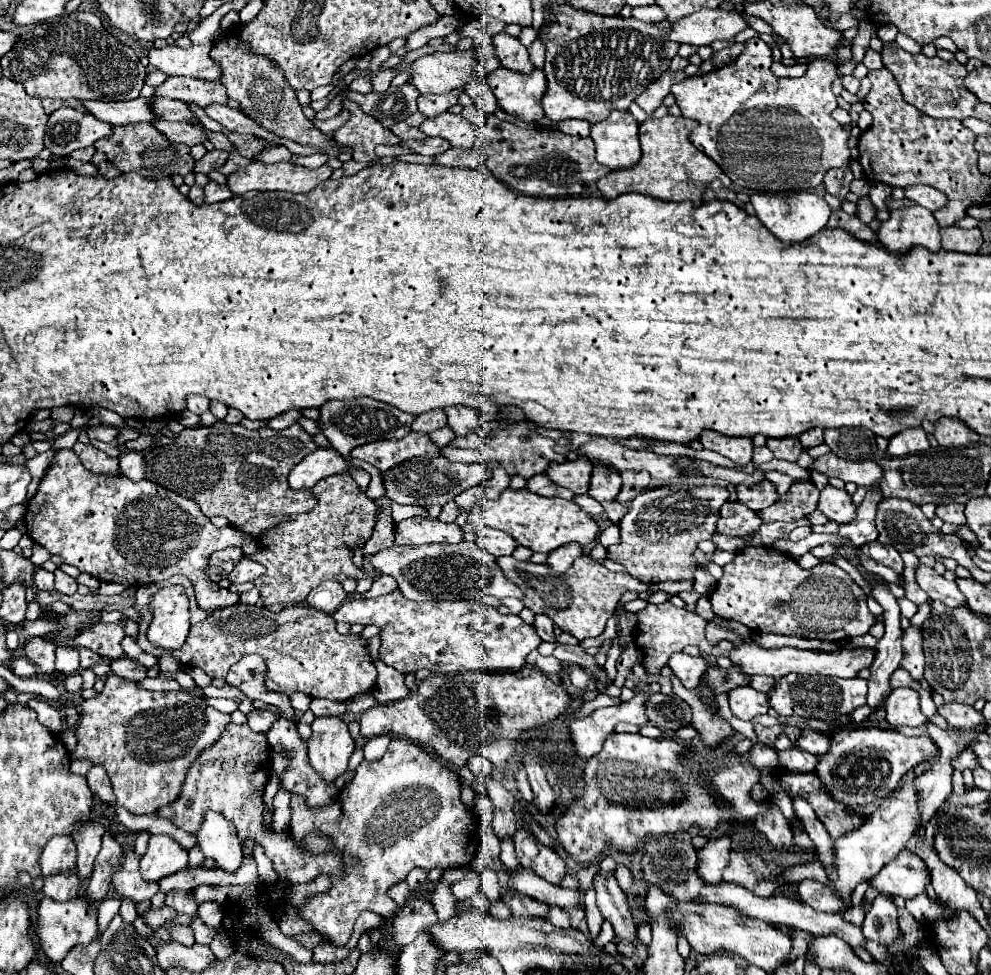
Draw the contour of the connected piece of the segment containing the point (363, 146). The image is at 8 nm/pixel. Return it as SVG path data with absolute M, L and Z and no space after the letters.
M345 102L347 110L351 112L349 120L335 130L333 138L339 144L347 144L353 148L353 158L359 162L375 160L375 146L377 144L399 144L401 140L387 128L383 128L375 118L367 116L355 102Z

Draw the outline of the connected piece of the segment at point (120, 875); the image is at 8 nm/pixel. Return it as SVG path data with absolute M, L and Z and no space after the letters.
M131 850L125 852L123 864L113 874L111 884L121 898L131 898L135 902L151 900L159 892L159 886L157 886L157 882L145 882L141 878L137 866L139 866L139 856Z

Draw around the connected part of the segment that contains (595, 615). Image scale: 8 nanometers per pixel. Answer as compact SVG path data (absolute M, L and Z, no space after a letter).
M501 556L497 558L499 568L503 574L507 574L507 580L515 582L523 590L521 602L525 608L547 614L563 632L573 634L575 638L595 638L605 630L607 620L613 616L613 610L617 608L621 596L625 592L667 592L677 594L679 590L693 590L693 582L665 582L665 584L653 584L647 586L635 578L631 578L627 572L611 572L605 566L597 564L589 556L581 556L573 562L571 570L559 574L551 570L547 564L535 564L535 562L521 562L513 556Z

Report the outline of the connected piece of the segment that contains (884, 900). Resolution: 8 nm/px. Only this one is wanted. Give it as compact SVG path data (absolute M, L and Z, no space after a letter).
M879 894L873 900L873 906L867 912L861 928L867 940L875 940L887 948L895 946L895 942L901 938L901 930L897 924L897 908L891 902L891 898Z

